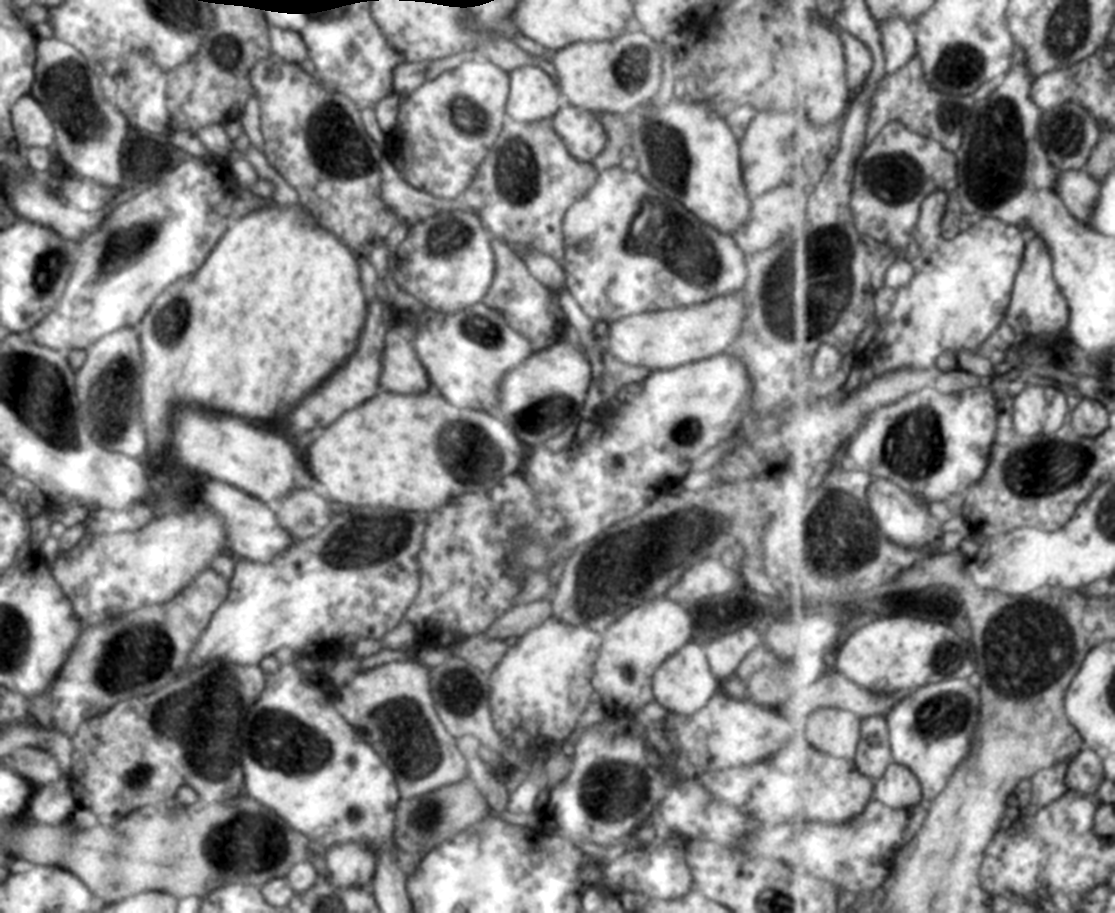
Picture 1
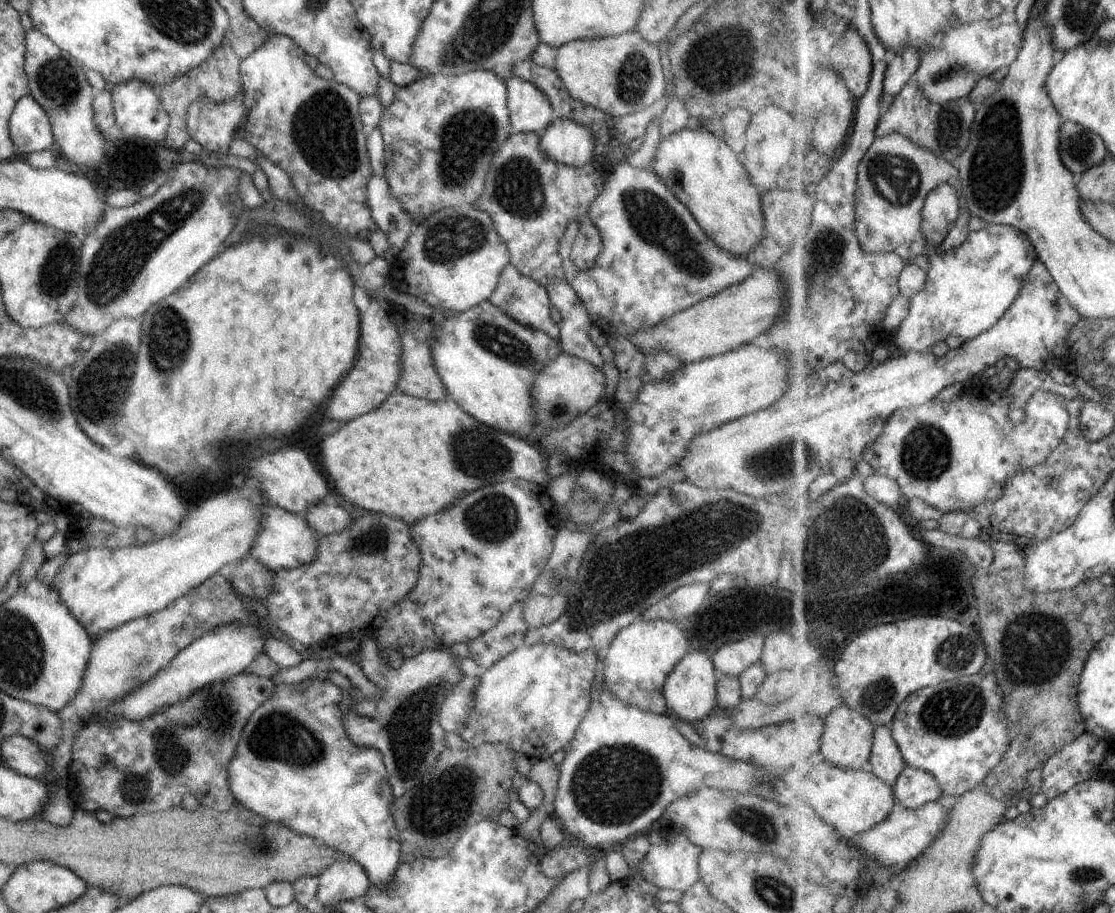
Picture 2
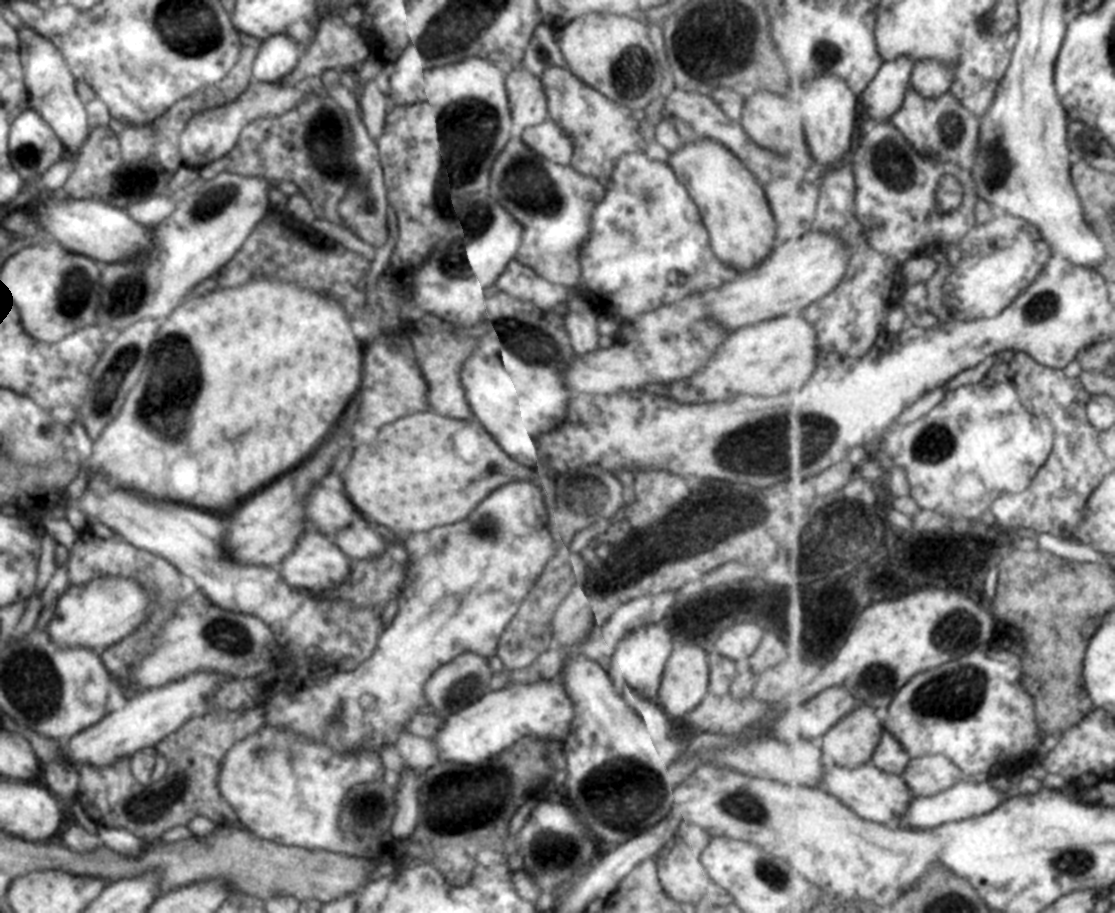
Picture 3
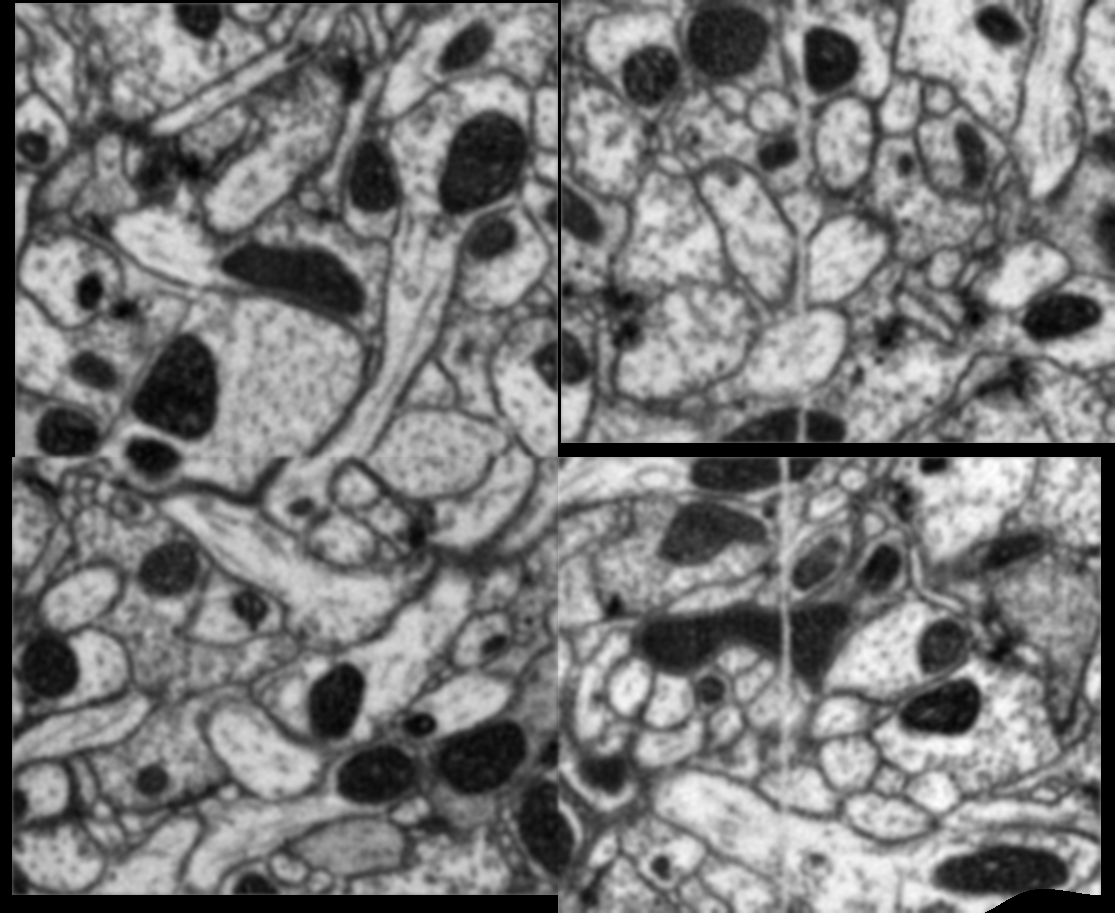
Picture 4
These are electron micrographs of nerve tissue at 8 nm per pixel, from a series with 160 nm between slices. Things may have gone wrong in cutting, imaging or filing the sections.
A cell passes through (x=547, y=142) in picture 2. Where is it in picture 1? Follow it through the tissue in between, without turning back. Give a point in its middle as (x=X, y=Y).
(x=579, y=130)

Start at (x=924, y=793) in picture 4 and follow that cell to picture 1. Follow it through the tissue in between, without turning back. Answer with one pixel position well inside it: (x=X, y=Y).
(x=899, y=789)

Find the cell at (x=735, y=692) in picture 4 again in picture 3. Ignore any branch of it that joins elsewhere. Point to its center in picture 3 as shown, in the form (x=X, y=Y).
(x=770, y=652)

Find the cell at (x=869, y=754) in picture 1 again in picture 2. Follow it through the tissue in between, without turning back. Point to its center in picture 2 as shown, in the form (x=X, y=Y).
(x=888, y=763)

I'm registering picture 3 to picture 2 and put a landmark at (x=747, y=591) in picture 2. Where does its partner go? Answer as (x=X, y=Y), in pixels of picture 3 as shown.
(x=742, y=576)

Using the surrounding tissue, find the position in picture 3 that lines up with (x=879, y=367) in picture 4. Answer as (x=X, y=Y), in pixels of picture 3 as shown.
(x=871, y=366)

